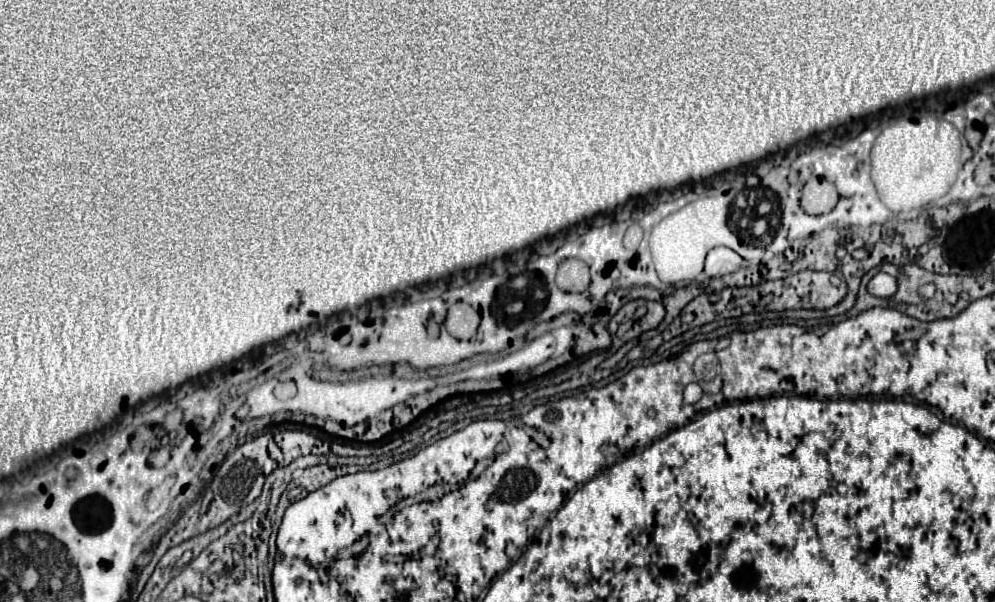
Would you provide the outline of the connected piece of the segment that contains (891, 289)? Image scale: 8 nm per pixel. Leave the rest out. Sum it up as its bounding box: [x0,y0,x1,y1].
[868,273,898,297]

